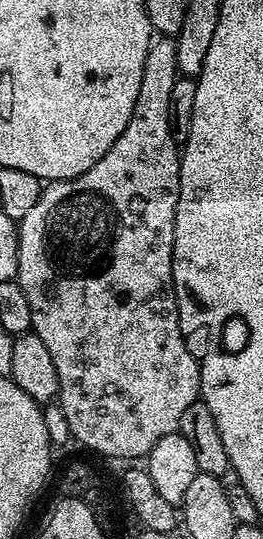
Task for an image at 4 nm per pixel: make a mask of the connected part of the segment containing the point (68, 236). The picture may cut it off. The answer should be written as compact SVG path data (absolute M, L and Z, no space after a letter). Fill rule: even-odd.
M156 37L154 41L152 41L149 52L145 56L145 68L141 72L141 89L137 92L137 104L133 104L133 116L129 120L129 124L125 124L125 132L121 132L121 136L117 136L113 148L109 148L109 152L105 152L105 156L101 156L101 160L97 160L97 164L93 164L93 168L89 168L89 172L85 172L81 176L70 178L64 182L52 182L44 185L43 194L37 200L37 204L33 204L32 210L26 214L25 217L18 219L17 222L19 228L19 273L17 275L17 281L21 292L25 292L25 300L29 300L29 312L33 312L31 330L37 336L41 336L41 340L45 343L45 348L49 351L50 358L53 359L53 368L57 368L57 380L59 381L58 409L65 416L65 420L69 420L69 432L71 433L72 439L74 439L76 443L79 441L85 449L92 450L95 454L104 454L107 458L146 459L147 453L153 448L153 444L157 444L157 440L161 440L161 436L169 436L178 431L179 421L181 420L181 415L185 413L185 408L189 408L189 404L198 402L201 398L199 393L200 359L192 356L190 346L188 346L187 341L181 336L179 309L177 308L175 285L173 284L173 232L175 231L177 200L179 199L179 159L181 157L181 150L175 141L175 137L169 132L169 96L173 92L173 84L178 77L180 77L180 73L179 65L177 64L177 48L175 47L174 37Z

